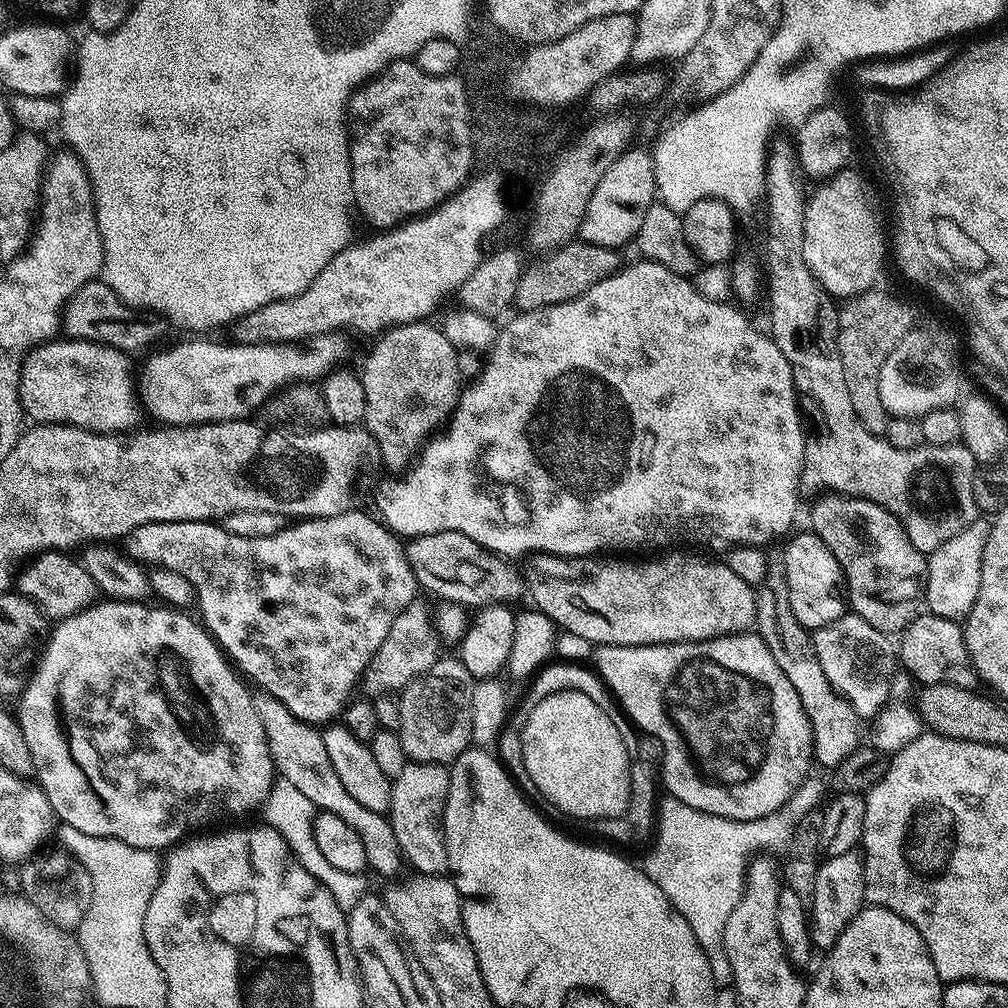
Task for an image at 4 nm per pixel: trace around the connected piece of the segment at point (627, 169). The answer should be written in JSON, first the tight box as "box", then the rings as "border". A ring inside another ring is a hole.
{"box":[579,151,656,250],"border":[[[625,151],[613,162],[610,170],[606,170],[602,182],[598,182],[598,190],[594,190],[580,223],[579,239],[599,248],[620,250],[623,244],[631,245],[656,195],[656,173],[652,170],[651,155],[647,151]]]}

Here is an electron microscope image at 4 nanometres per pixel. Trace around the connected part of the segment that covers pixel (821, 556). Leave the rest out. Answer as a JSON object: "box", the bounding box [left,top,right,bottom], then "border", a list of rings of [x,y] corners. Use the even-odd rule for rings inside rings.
{"box":[783,530,846,630],"border":[[[805,530],[801,536],[796,536],[788,544],[788,549],[783,549],[784,573],[788,583],[788,597],[790,598],[790,610],[794,610],[794,618],[802,627],[815,630],[834,622],[838,617],[845,615],[846,612],[846,581],[844,572],[840,569],[838,558],[830,554],[826,542],[811,530]]]}

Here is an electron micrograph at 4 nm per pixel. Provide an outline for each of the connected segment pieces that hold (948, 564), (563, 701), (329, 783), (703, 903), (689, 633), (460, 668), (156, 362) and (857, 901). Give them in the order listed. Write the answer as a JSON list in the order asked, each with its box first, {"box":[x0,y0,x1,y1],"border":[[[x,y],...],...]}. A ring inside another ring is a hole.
[{"box":[923,518,989,622],"border":[[[978,518],[966,526],[966,530],[954,534],[954,538],[942,542],[942,546],[927,557],[928,578],[923,599],[928,600],[927,611],[931,615],[960,622],[970,614],[982,582],[982,554],[986,550],[989,527],[987,519]]]},{"box":[520,692,633,822],"border":[[[555,692],[547,696],[542,702],[538,702],[534,706],[534,710],[527,713],[526,719],[528,721],[524,724],[524,733],[520,736],[520,752],[524,755],[524,772],[532,779],[533,786],[550,803],[556,804],[558,811],[565,812],[566,815],[573,816],[576,820],[591,820],[591,822],[597,822],[600,819],[614,819],[624,815],[632,797],[633,761],[631,759],[628,760],[630,749],[626,742],[622,742],[622,734],[618,734],[618,726],[614,726],[614,722],[610,722],[610,718],[606,714],[606,710],[602,710],[602,706],[597,706],[595,702],[590,702],[590,698],[586,698],[586,694],[581,692]]]},{"box":[252,690,402,872],"border":[[[260,690],[252,697],[252,705],[258,716],[258,722],[264,731],[264,737],[268,740],[268,753],[272,759],[272,767],[278,773],[279,779],[291,782],[291,784],[306,794],[310,802],[321,812],[338,814],[346,826],[350,826],[362,838],[366,846],[366,858],[368,868],[378,872],[394,872],[402,865],[402,853],[398,846],[398,838],[394,838],[392,824],[383,812],[366,810],[350,798],[348,791],[338,779],[338,773],[330,758],[326,755],[326,746],[322,743],[320,732],[313,725],[299,720],[278,698],[269,696],[267,692]]]},{"box":[642,798,779,985],"border":[[[664,798],[664,801],[659,801],[658,815],[654,820],[656,845],[642,867],[658,890],[666,894],[674,910],[690,922],[690,930],[694,930],[694,938],[698,938],[698,946],[702,946],[710,962],[710,974],[717,985],[732,984],[724,935],[726,922],[730,922],[730,914],[734,914],[734,906],[738,906],[744,892],[746,867],[757,851],[755,848],[766,843],[768,835],[779,828],[776,818],[731,820],[694,810],[694,806],[686,806],[686,802],[681,800]]]},{"box":[522,554,756,646],"border":[[[532,554],[527,557],[523,561],[525,562],[524,566],[522,565],[522,575],[524,580],[526,581],[526,592],[530,597],[532,595],[531,602],[537,609],[544,612],[547,616],[547,619],[551,621],[553,625],[557,629],[569,632],[570,634],[574,634],[575,636],[580,636],[582,639],[587,640],[589,645],[599,646],[602,644],[683,644],[689,640],[713,640],[716,636],[731,636],[733,634],[744,634],[749,631],[748,628],[752,623],[756,620],[756,596],[754,593],[753,585],[747,584],[746,582],[742,582],[742,578],[738,578],[738,574],[734,574],[734,570],[730,570],[730,566],[726,562],[721,562],[720,564],[716,560],[703,560],[702,557],[696,556],[682,556],[680,554],[672,554],[670,556],[664,556],[668,554],[662,554],[660,558],[656,558],[654,560],[600,560],[604,558],[597,558],[595,555],[591,556],[554,556],[551,554]]]},{"box":[399,658,474,765],"border":[[[438,658],[430,670],[415,676],[399,693],[400,741],[409,761],[451,765],[472,744],[474,679],[459,658]]]},{"box":[138,338,348,426],"border":[[[192,338],[196,340],[188,340],[185,344],[176,344],[173,348],[168,348],[165,352],[160,352],[157,356],[152,356],[144,364],[144,373],[138,376],[138,396],[146,407],[146,412],[153,416],[153,421],[159,422],[164,426],[183,426],[185,424],[218,424],[221,420],[243,420],[251,417],[255,408],[260,408],[279,388],[287,389],[289,386],[297,382],[320,382],[325,379],[333,371],[332,368],[344,355],[347,354],[348,348],[344,344],[327,344],[327,339],[316,338],[308,343],[300,342],[263,342],[259,344],[242,344],[239,342],[231,342],[232,344],[215,344],[212,340],[204,340],[208,338]]]},{"box":[810,851,865,950],"border":[[[859,851],[827,857],[816,869],[814,894],[810,901],[810,927],[812,942],[817,949],[827,950],[846,930],[860,909],[865,907],[864,899],[864,858]]]}]

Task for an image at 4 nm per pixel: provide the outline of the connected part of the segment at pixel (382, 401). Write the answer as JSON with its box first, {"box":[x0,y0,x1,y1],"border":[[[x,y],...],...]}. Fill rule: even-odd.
{"box":[358,322,462,474],"border":[[[432,322],[389,327],[379,337],[381,340],[373,346],[372,353],[365,358],[364,369],[359,369],[358,372],[366,396],[366,414],[362,424],[380,448],[383,467],[396,472],[392,474],[403,473],[417,459],[422,445],[437,429],[447,425],[452,413],[456,411],[456,404],[460,401],[462,381],[456,357],[458,349],[450,338],[446,338],[443,330],[428,323]]]}

